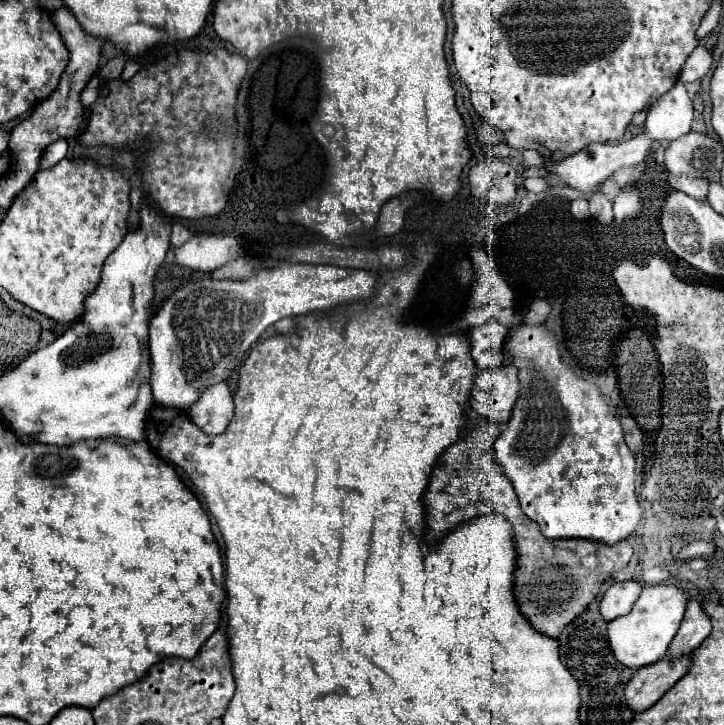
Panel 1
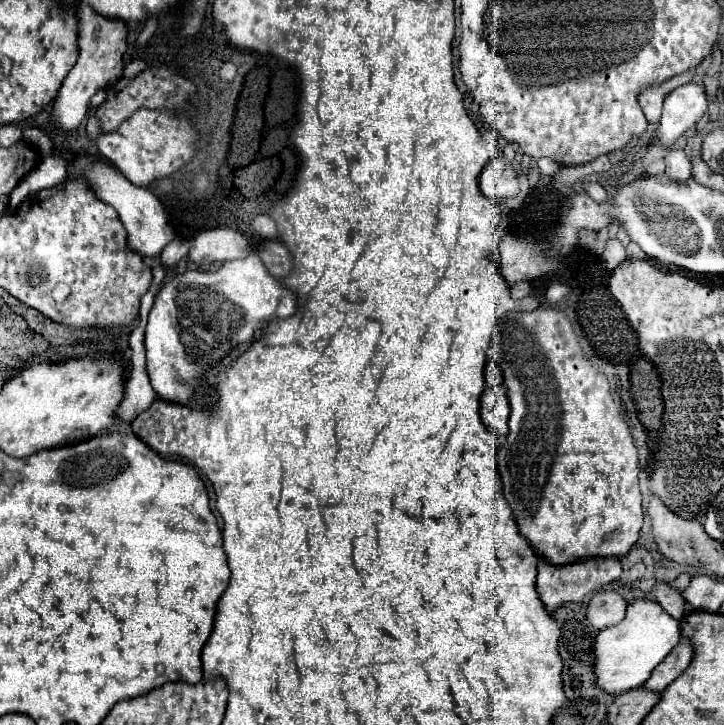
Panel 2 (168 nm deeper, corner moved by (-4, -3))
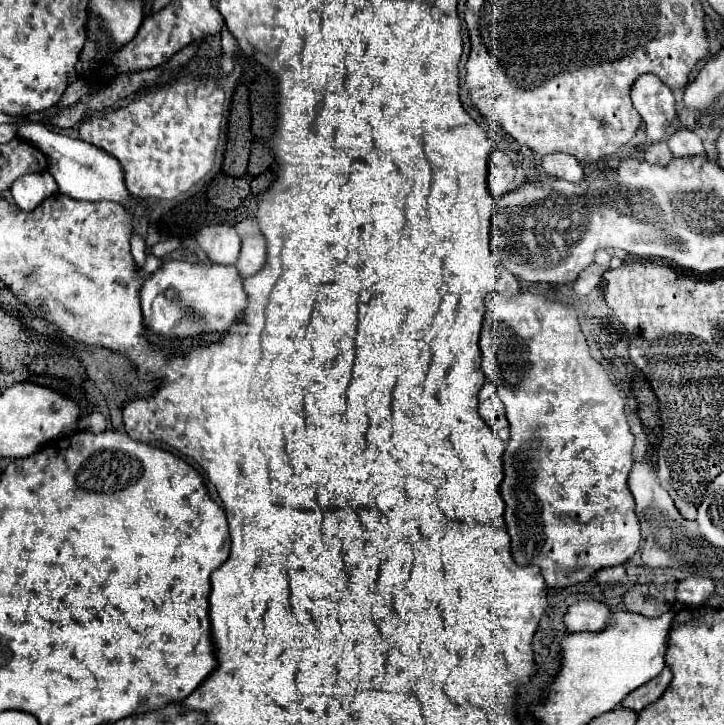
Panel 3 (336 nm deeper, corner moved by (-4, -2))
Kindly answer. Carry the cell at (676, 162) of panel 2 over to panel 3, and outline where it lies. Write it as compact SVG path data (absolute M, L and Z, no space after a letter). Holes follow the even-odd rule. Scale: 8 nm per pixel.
M654 142L654 144L650 144L650 148L646 148L642 154L644 154L646 162L650 162L650 164L662 164L662 166L666 162L670 162L670 158L674 158L670 154L666 142Z

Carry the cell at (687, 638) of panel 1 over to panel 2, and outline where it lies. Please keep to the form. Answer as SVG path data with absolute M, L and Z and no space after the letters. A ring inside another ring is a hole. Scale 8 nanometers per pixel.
M682 639L678 647L674 647L674 651L670 651L670 655L666 655L666 659L652 671L650 679L644 685L652 691L664 691L668 683L674 681L690 665L692 657L694 657L692 641Z

